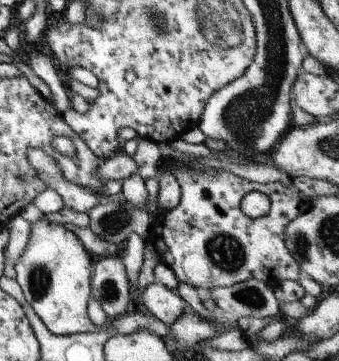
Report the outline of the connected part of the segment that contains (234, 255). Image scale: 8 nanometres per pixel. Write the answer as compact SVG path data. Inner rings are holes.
M174 167L171 173L179 186L179 203L154 221L148 239L160 262L172 270L178 281L185 282L199 291L208 291L214 287L227 287L248 279L265 283L270 277L274 278L274 282L284 279L296 281L299 278L298 263L291 257L283 241L284 229L291 220L306 210L308 198L292 183L282 184L274 181L262 184L238 177L223 169L216 172L210 169L185 171L180 167ZM254 190L266 194L269 210L263 216L250 218L240 211L240 200Z

